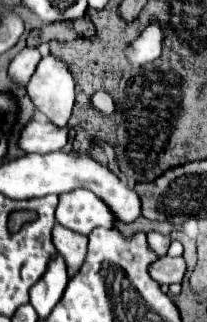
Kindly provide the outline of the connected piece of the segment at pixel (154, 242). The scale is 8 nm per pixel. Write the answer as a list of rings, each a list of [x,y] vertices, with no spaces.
[[[148,232],[148,244],[150,244],[150,248],[152,248],[158,256],[166,256],[166,250],[168,250],[170,242],[172,242],[170,236],[164,236],[164,234],[160,234],[160,232]]]

